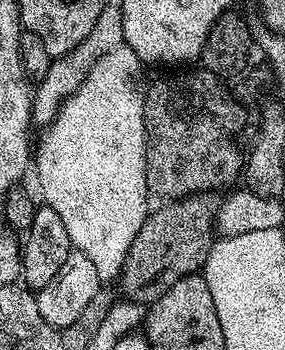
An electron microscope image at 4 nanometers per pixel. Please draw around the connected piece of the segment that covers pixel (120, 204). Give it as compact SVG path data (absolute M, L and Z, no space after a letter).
M126 46L116 48L113 53L113 59L98 60L83 85L63 103L61 110L55 116L55 121L46 125L44 132L47 133L44 134L43 141L40 144L38 141L37 155L33 160L33 168L39 171L39 188L43 191L44 198L47 199L44 200L46 207L57 210L57 215L60 216L61 222L65 222L65 230L69 230L72 249L85 254L85 258L89 258L89 262L93 262L93 266L101 278L107 278L107 276L117 278L123 272L123 263L129 254L129 246L133 246L133 238L137 238L137 230L141 230L141 226L146 222L149 215L149 207L147 208L147 196L149 197L149 185L147 183L147 131L143 121L145 96L141 88L139 92L139 68L141 69L139 55L132 48Z

